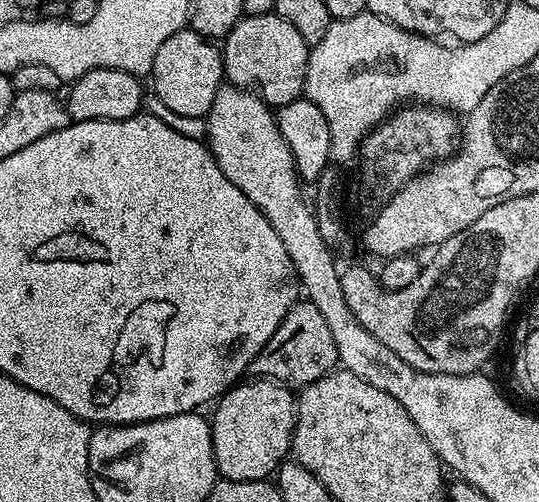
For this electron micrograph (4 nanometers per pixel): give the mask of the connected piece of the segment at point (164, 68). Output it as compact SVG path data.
M186 26L171 34L171 38L159 46L151 73L153 92L158 102L167 111L173 112L174 117L186 116L194 121L208 117L215 94L223 87L223 52L213 44L216 43Z

